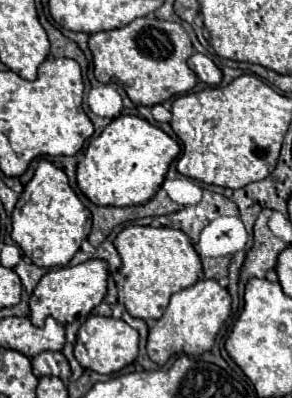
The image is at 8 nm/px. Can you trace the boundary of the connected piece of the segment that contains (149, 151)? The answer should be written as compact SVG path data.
M133 114L117 116L97 138L91 138L85 158L77 164L77 186L97 206L137 206L149 202L161 188L169 164L181 146L161 128Z

